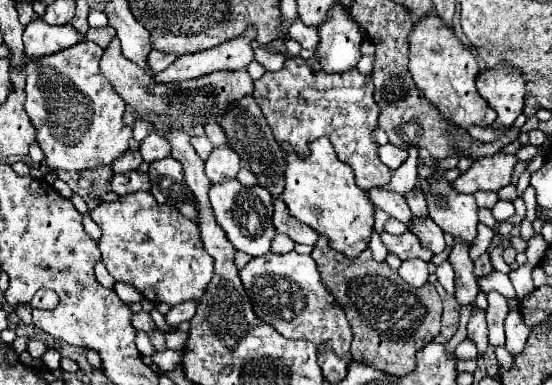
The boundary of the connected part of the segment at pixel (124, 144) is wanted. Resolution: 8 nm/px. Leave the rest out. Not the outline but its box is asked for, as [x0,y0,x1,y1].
[24,41,132,171]

